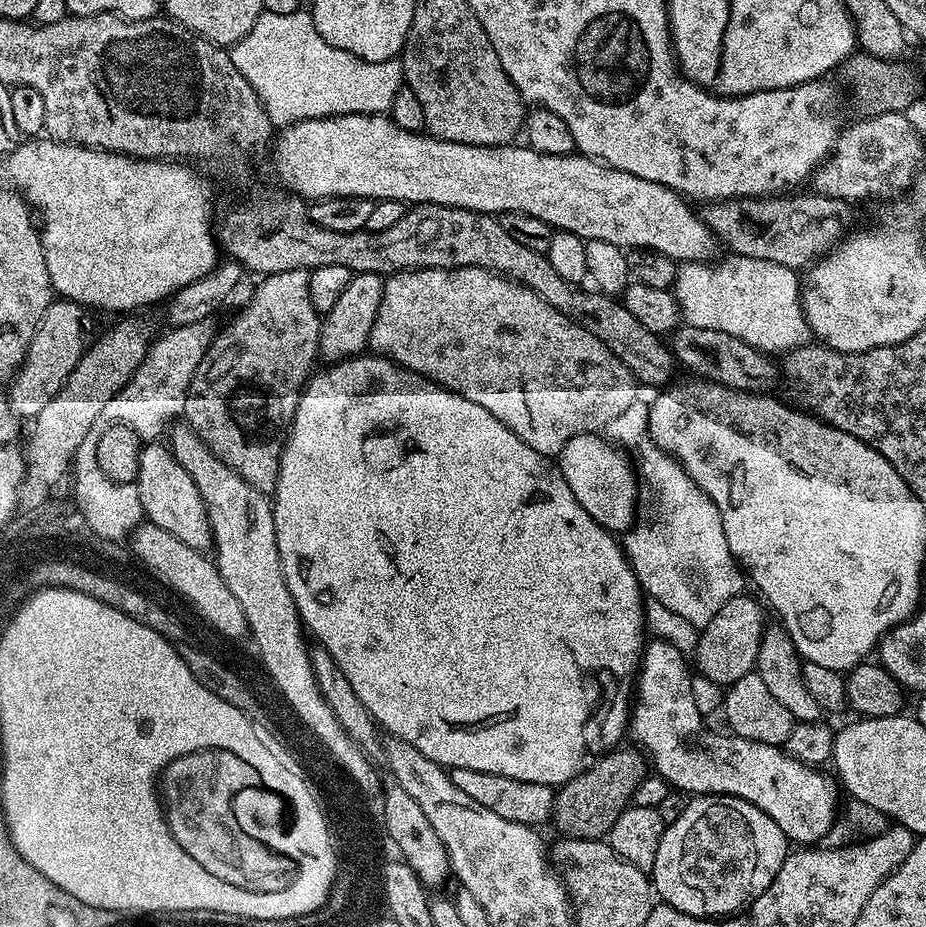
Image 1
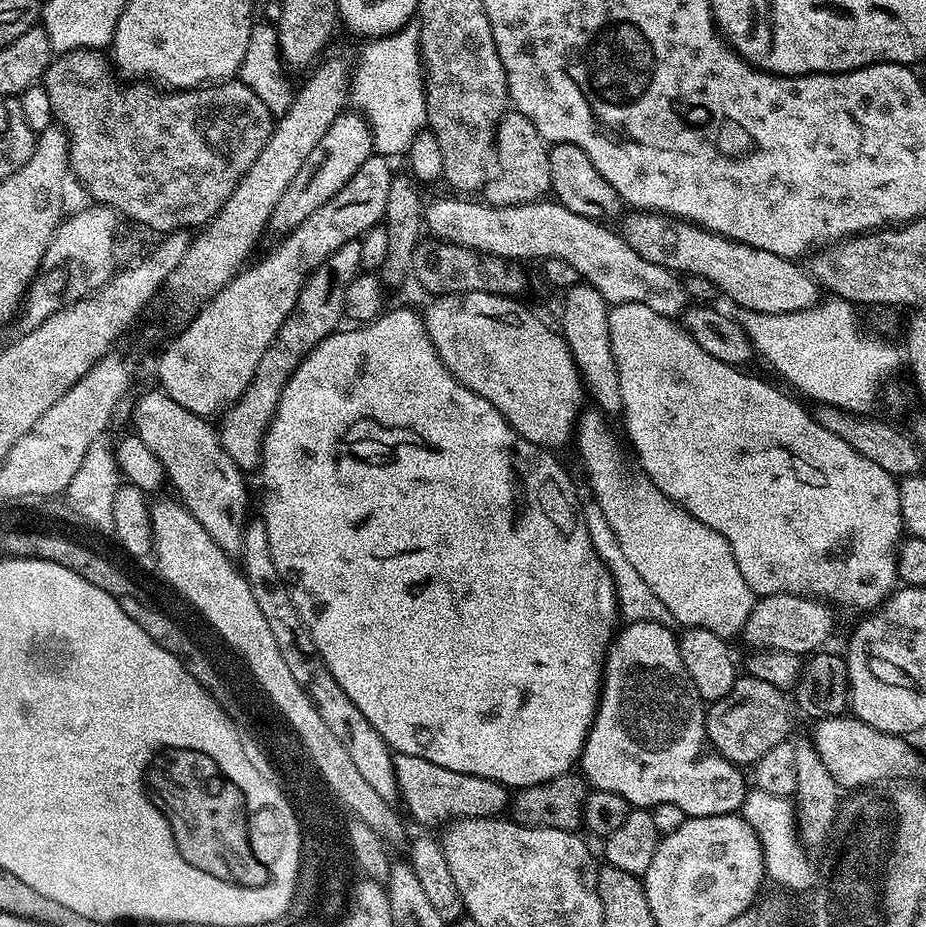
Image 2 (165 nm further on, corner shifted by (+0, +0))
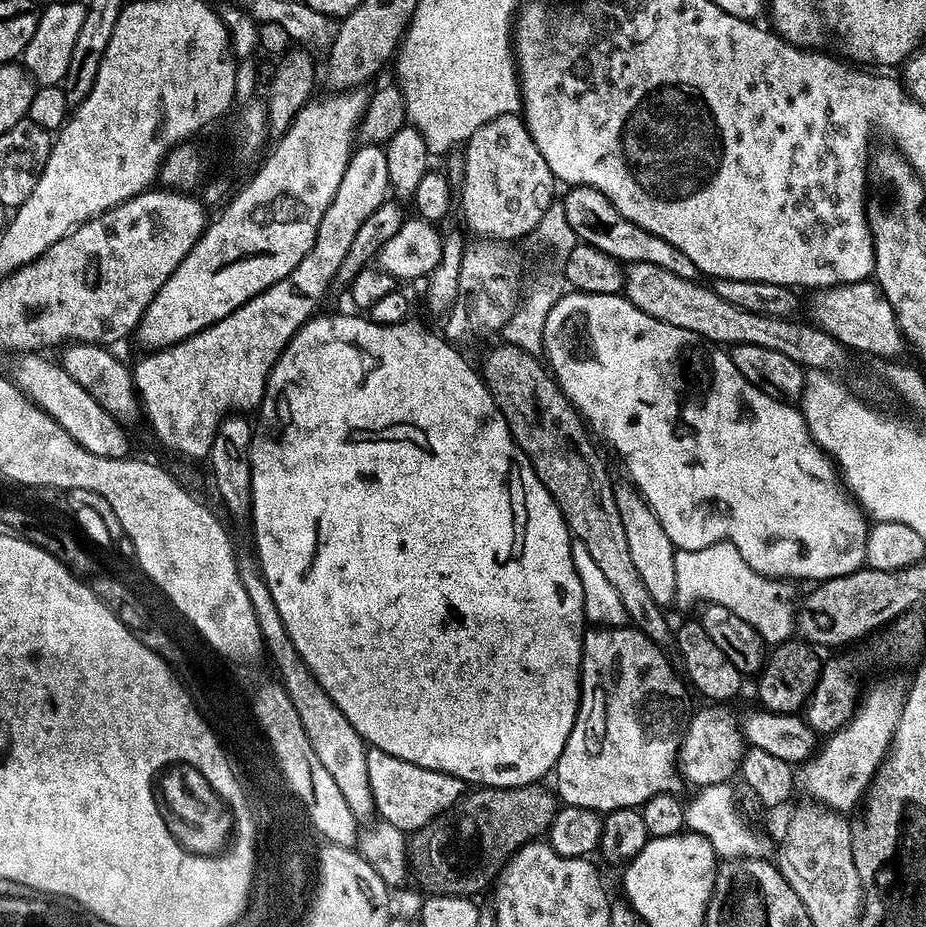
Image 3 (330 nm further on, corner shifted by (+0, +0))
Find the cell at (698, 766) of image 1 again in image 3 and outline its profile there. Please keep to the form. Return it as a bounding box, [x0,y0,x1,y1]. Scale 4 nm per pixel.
[554,626,690,814]

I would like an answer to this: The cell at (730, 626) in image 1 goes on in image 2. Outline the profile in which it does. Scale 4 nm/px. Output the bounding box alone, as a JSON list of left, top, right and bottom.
[742,593,835,656]

